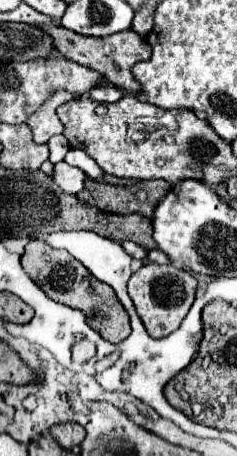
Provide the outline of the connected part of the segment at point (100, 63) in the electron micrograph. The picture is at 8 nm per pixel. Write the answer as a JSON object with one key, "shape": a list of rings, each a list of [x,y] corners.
{"shape":[[[40,24],[38,28],[42,28],[48,36],[52,36],[52,44],[56,46],[56,52],[60,52],[64,58],[96,70],[102,78],[106,78],[108,82],[116,84],[118,88],[122,88],[126,92],[136,94],[140,90],[140,86],[134,80],[130,68],[140,60],[148,60],[150,46],[134,30],[124,30],[120,34],[110,34],[108,38],[84,38],[84,36],[72,34],[70,30],[64,30],[64,26],[56,26],[56,24]]]}

